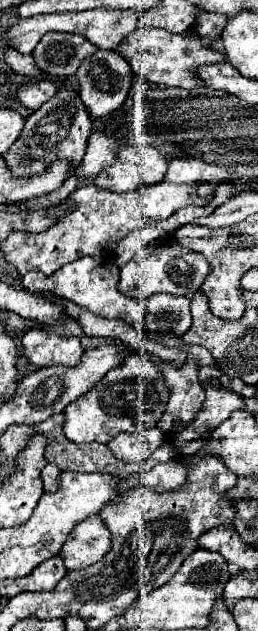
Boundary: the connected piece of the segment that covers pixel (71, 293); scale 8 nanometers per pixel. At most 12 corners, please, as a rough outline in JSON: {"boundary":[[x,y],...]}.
{"boundary":[[84,256],[22,286],[102,318],[142,324],[146,308],[116,290],[112,258]]}

